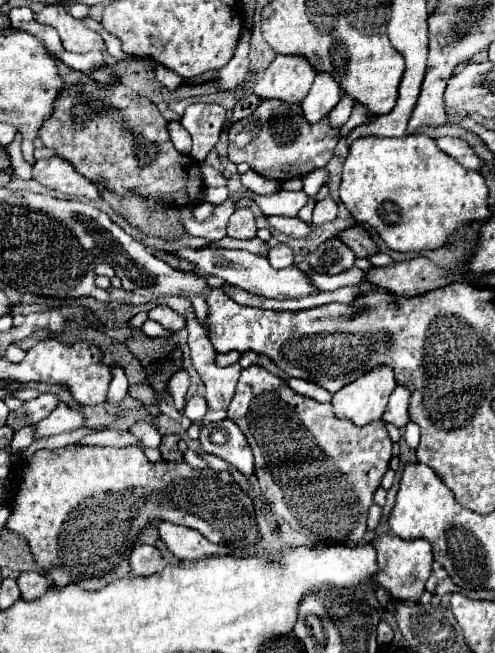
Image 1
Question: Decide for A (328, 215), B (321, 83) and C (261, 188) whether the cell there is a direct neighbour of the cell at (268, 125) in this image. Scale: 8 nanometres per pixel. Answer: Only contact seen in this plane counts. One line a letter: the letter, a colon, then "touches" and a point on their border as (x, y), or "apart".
A: apart
B: touches (307, 119)
C: touches (264, 175)

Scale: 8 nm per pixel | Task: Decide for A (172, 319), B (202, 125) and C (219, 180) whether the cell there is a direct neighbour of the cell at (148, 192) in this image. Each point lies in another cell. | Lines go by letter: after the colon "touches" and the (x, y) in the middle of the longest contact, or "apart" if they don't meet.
A: apart
B: touches (194, 159)
C: touches (201, 175)

